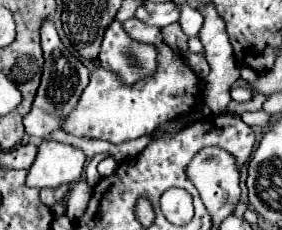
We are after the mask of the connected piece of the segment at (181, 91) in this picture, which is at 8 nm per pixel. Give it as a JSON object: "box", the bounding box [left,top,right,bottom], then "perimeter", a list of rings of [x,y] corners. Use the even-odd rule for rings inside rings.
{"box":[63,18,199,144],"perimeter":[[[137,18],[123,22],[123,30],[143,44],[153,44],[157,48],[157,68],[151,76],[145,76],[137,84],[121,84],[119,76],[107,68],[97,68],[91,72],[91,82],[79,99],[77,108],[63,122],[63,130],[75,136],[107,140],[111,144],[121,144],[135,140],[139,136],[151,134],[157,126],[174,120],[182,114],[189,114],[197,106],[195,90],[199,86],[199,76],[181,58],[179,52],[171,50],[161,36],[159,28],[151,28]]]}

